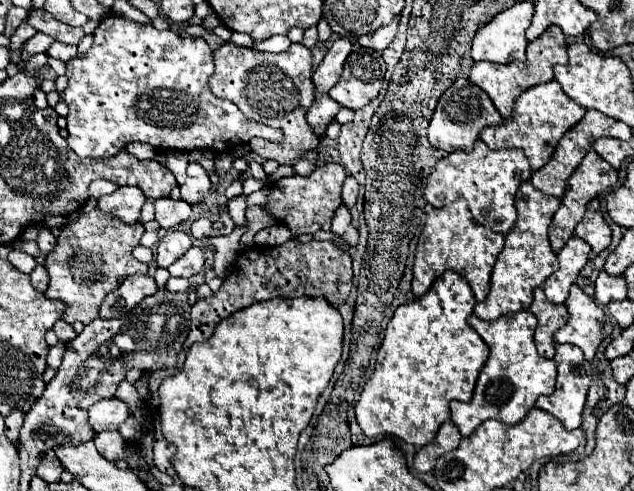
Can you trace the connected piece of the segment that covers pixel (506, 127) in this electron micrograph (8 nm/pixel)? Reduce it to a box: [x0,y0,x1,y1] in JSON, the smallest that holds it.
[490,81,586,171]

